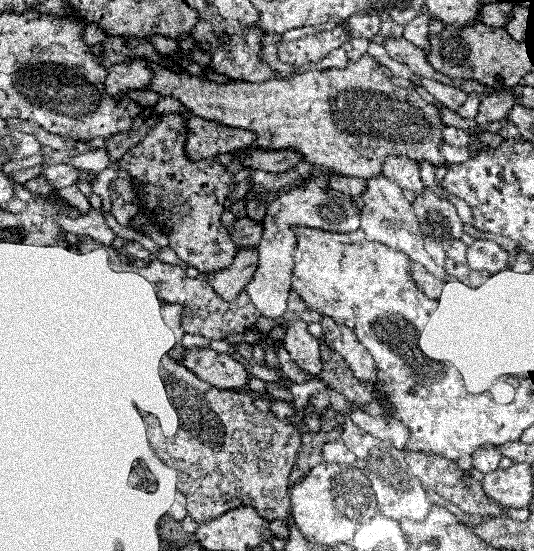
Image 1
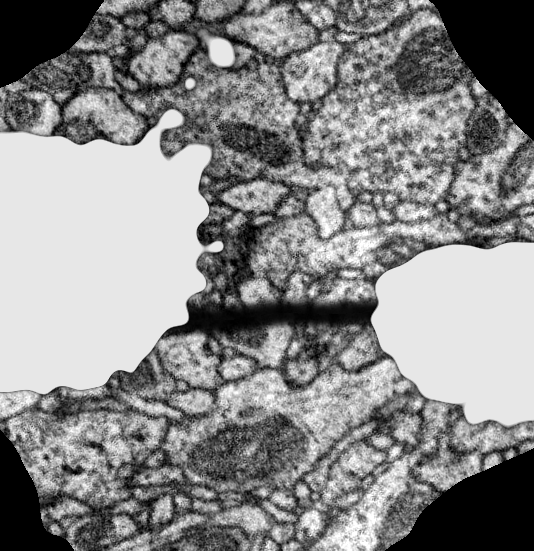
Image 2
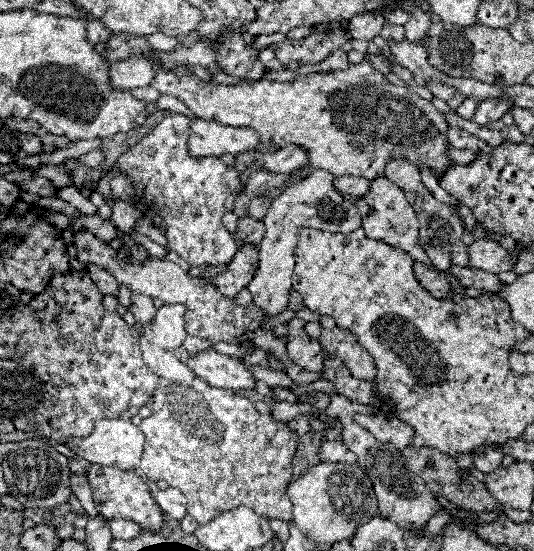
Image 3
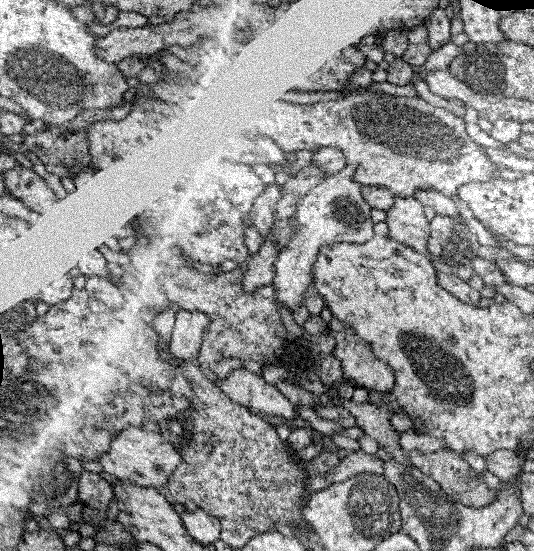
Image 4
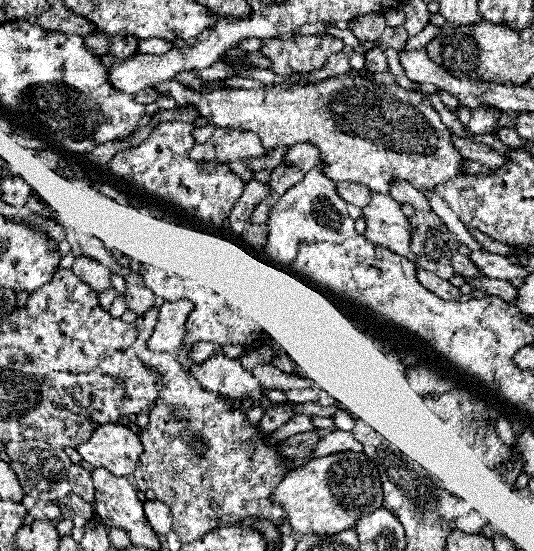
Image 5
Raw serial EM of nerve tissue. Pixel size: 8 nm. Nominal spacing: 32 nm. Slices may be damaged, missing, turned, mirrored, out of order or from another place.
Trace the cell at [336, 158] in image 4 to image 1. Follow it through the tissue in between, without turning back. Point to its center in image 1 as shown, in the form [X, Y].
[275, 162]

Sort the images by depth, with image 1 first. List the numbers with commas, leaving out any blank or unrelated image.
1, 3, 2, 5, 4

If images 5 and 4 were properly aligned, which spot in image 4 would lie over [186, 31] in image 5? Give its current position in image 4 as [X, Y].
[164, 10]

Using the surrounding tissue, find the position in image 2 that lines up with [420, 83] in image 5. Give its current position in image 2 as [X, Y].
[236, 504]

